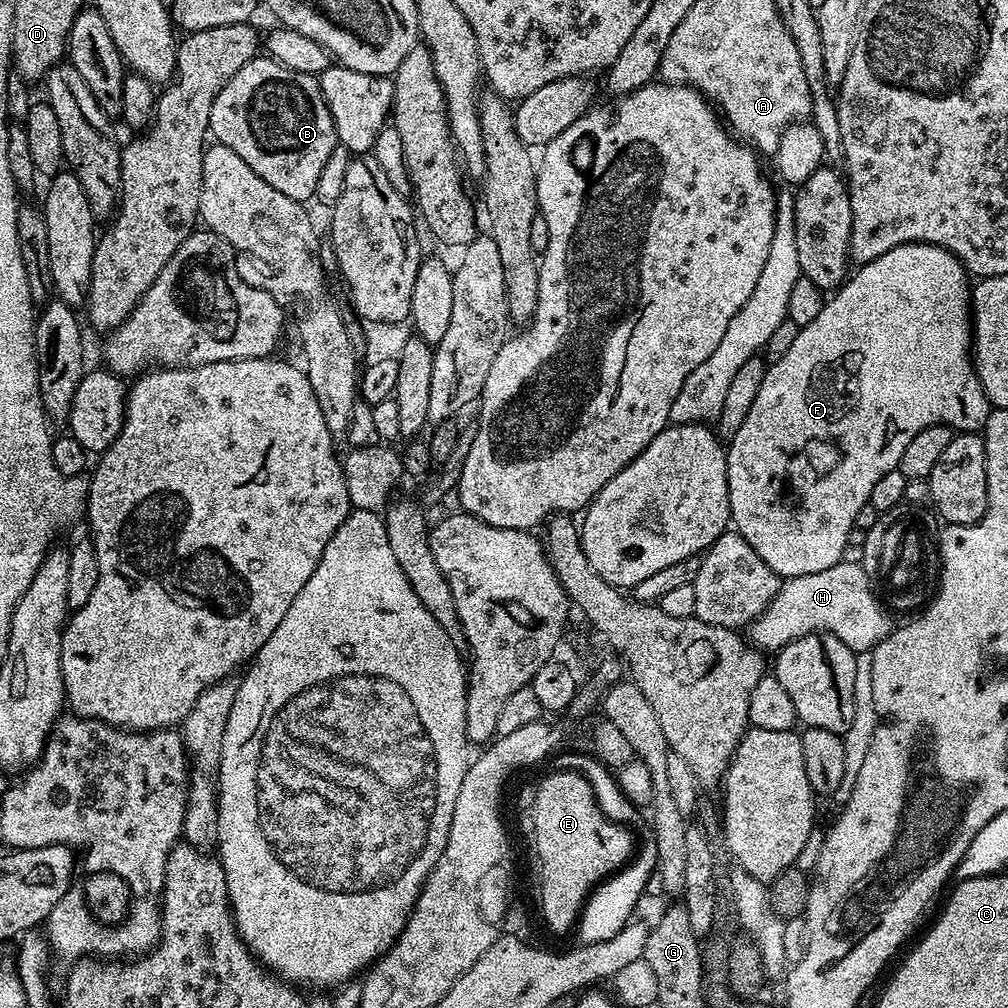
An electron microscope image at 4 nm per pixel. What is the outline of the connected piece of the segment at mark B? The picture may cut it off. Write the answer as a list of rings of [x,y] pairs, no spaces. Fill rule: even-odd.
[[[257,54],[222,86],[214,98],[208,126],[215,143],[230,146],[262,182],[270,182],[286,198],[301,202],[315,197],[322,166],[338,143],[319,79],[290,70],[267,54]]]

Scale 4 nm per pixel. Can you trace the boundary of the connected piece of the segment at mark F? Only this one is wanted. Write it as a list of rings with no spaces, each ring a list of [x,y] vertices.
[[[933,244],[894,246],[894,250],[886,250],[886,254],[874,258],[874,262],[859,265],[848,279],[825,299],[818,318],[799,329],[790,350],[786,350],[780,360],[767,365],[762,382],[758,386],[758,394],[754,397],[754,406],[750,406],[750,414],[746,414],[746,422],[742,422],[738,434],[734,434],[731,440],[727,441],[726,474],[731,523],[735,531],[740,532],[742,538],[754,548],[754,553],[780,578],[818,574],[818,570],[830,570],[830,566],[841,563],[842,550],[848,544],[848,535],[854,526],[854,518],[858,518],[858,510],[869,504],[870,490],[874,490],[878,478],[900,467],[902,450],[906,450],[910,438],[914,438],[918,430],[926,430],[926,426],[931,424],[944,424],[955,429],[957,433],[979,433],[986,426],[990,405],[988,395],[984,393],[984,387],[976,377],[970,284],[964,279],[964,266],[953,252]]]

